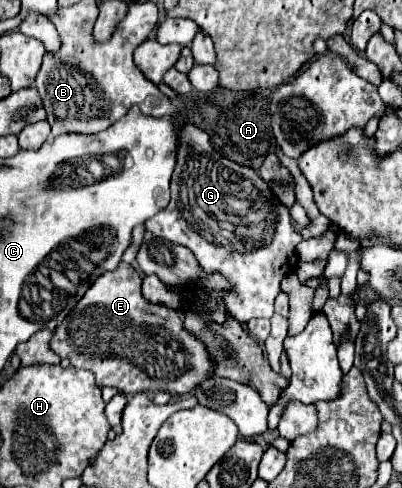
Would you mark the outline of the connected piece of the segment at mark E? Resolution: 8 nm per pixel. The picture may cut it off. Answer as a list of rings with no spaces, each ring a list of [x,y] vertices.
[[[120,262],[116,270],[102,274],[90,290],[82,296],[82,300],[74,306],[74,310],[62,320],[54,330],[54,338],[50,340],[50,348],[60,356],[68,358],[74,368],[86,368],[94,372],[96,384],[100,388],[112,386],[122,394],[138,394],[138,392],[170,392],[170,394],[188,394],[198,388],[204,380],[212,378],[216,364],[212,362],[206,346],[194,338],[194,334],[184,330],[184,322],[176,310],[166,306],[148,304],[140,292],[142,278],[138,272]]]

